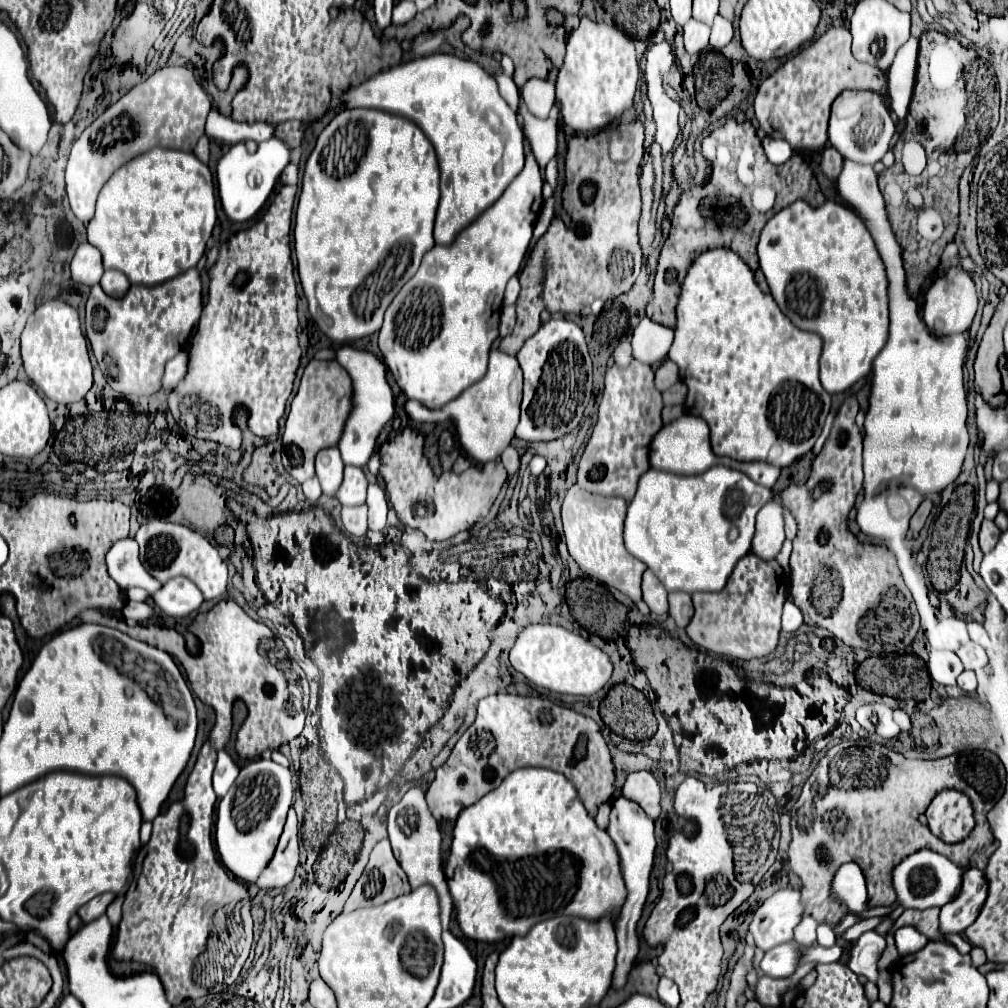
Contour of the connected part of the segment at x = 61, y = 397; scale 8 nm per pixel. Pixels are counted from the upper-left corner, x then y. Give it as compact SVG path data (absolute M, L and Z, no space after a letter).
M51 299L35 309L21 335L21 355L29 379L55 403L81 401L93 385L91 361L79 327L79 315L65 301Z

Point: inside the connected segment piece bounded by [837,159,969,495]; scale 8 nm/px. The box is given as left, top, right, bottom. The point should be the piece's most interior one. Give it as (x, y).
(915, 428)

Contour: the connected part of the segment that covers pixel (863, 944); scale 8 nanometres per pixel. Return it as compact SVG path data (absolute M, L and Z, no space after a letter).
M865 931L847 951L847 955L849 955L847 967L853 973L863 975L875 983L879 979L877 961L879 961L885 947L887 947L887 941L883 935L879 935L877 931Z

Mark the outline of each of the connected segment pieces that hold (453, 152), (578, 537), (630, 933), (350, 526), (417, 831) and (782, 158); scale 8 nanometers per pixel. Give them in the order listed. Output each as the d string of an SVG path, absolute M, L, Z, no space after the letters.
M443 53L413 59L389 71L377 73L357 87L345 89L339 97L339 105L343 109L379 109L393 115L401 115L405 119L411 119L425 131L427 139L437 151L441 173L441 195L437 219L435 219L437 245L451 245L465 227L469 227L485 209L489 209L499 199L499 195L503 195L507 185L523 169L523 161L525 161L523 133L517 123L515 111L501 99L495 79L487 75L473 61L465 61L453 55L443 55Z
M573 485L563 501L561 519L569 547L569 555L577 561L579 569L589 577L595 577L607 587L615 587L625 593L643 615L649 615L649 607L641 599L641 575L647 569L645 563L627 553L623 545L623 519L627 503L621 497L593 495L579 485Z
M619 797L613 803L611 809L611 819L609 819L609 827L607 833L611 835L611 839L617 845L617 853L621 859L621 873L627 885L627 901L621 909L619 919L615 921L615 933L617 933L617 943L619 943L619 953L617 953L617 969L613 973L613 989L621 989L627 981L627 973L631 971L633 959L639 953L639 939L635 933L635 925L641 917L645 899L647 899L647 891L649 891L649 873L653 867L653 853L655 853L655 835L653 835L653 821L651 817L647 817L647 813L643 813L643 809L639 809L639 805L635 805L631 799Z
M365 505L343 507L341 521L343 521L343 527L351 535L365 535L367 533L367 507Z
M411 787L403 799L391 807L389 811L389 841L395 853L395 859L399 861L401 869L407 873L411 887L419 885L433 885L437 889L437 895L441 899L441 923L443 929L449 929L451 913L453 913L453 901L449 895L449 887L445 881L443 865L441 865L441 831L439 823L431 815L427 803L425 803L425 793L421 787Z
M765 137L765 139L763 139L763 149L765 149L767 159L769 159L773 165L783 165L783 163L789 161L791 155L793 155L791 145L789 145L787 141L783 141L783 139Z

